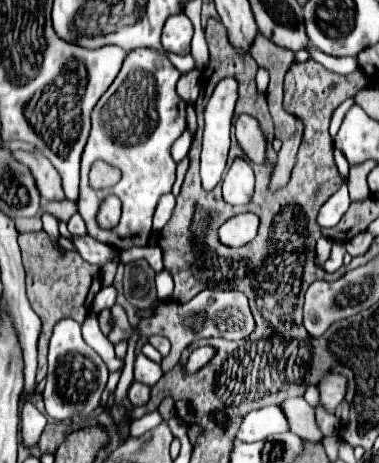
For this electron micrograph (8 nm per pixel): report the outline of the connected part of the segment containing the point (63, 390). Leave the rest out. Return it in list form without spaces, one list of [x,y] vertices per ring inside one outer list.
[[[69,318],[59,320],[53,328],[49,344],[49,374],[43,392],[47,416],[65,420],[77,414],[79,410],[87,410],[87,414],[91,414],[93,410],[99,408],[99,398],[105,384],[107,384],[107,368],[103,360],[81,338],[81,324]]]

